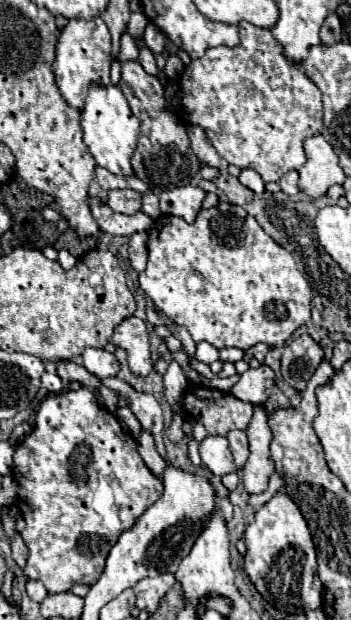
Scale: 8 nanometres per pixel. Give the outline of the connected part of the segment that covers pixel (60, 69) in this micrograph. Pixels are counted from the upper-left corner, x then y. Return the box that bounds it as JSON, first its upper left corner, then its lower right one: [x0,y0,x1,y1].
[53,18,111,108]

